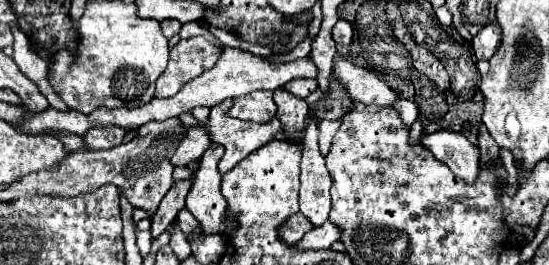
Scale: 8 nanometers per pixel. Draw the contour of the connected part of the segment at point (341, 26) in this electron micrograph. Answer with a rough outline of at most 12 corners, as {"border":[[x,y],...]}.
{"border":[[340,19],[332,27],[332,39],[338,45],[352,43],[352,25]]}

